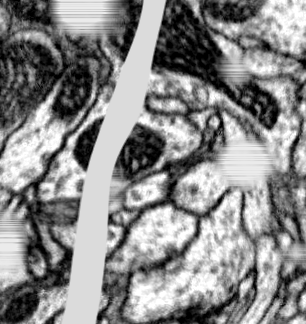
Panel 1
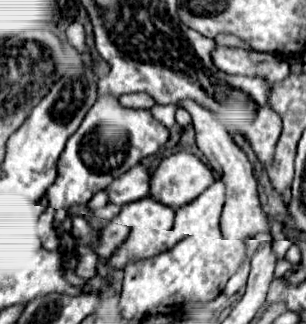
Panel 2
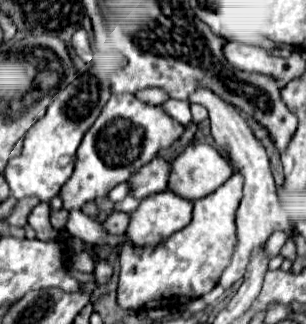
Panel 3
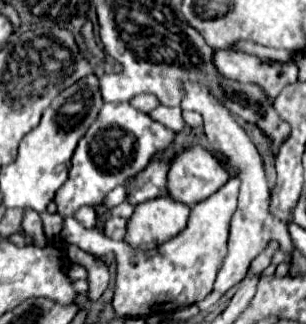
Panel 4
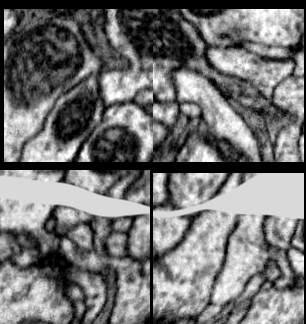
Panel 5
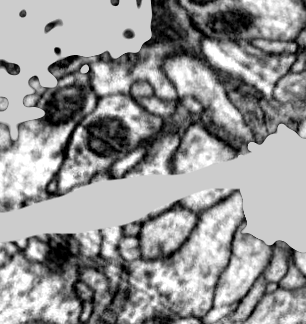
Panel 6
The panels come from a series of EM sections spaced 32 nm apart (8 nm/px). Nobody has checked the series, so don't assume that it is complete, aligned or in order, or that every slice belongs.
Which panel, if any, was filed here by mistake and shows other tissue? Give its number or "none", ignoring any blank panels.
none

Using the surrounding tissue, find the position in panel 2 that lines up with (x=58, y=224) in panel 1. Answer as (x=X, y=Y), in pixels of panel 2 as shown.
(x=89, y=230)

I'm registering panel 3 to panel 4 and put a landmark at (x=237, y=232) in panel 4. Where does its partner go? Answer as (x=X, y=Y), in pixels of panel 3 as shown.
(x=243, y=225)

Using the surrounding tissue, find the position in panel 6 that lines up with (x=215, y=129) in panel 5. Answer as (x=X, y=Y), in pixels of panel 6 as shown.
(x=215, y=125)

